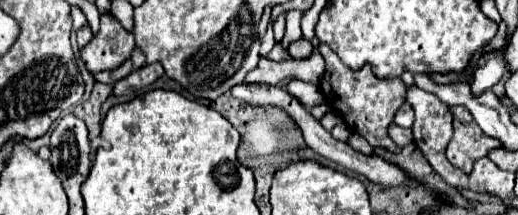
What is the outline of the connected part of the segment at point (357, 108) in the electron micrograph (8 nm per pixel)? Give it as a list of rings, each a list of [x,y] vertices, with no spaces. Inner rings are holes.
[[[320,43],[320,53],[326,61],[326,73],[320,81],[320,89],[330,103],[328,107],[340,113],[344,123],[354,133],[362,135],[372,147],[382,147],[392,153],[400,153],[400,147],[388,137],[388,127],[396,111],[406,103],[406,87],[402,79],[378,79],[368,65],[360,71],[352,71],[338,59],[338,55],[326,43]]]

